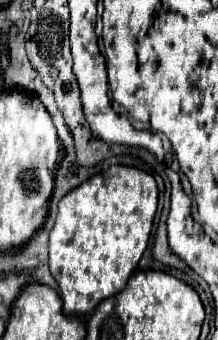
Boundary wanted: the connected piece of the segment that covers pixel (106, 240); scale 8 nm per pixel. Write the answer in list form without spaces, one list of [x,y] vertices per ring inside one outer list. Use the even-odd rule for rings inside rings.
[[[112,166],[106,172],[100,172],[90,180],[82,182],[60,200],[56,224],[50,232],[50,272],[60,286],[64,314],[88,316],[102,300],[124,290],[128,278],[134,274],[148,246],[156,206],[158,206],[156,180],[148,172],[130,166]]]

